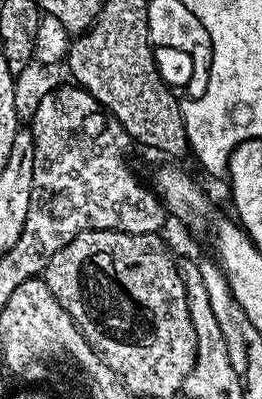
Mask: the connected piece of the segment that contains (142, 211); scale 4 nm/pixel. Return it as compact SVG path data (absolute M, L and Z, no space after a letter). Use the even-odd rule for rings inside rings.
M76 84L68 85L61 86L58 90L49 90L38 100L37 107L33 110L33 123L31 123L33 143L35 144L35 160L33 161L31 200L29 201L29 211L27 212L25 223L29 225L29 234L37 234L37 273L39 276L44 275L51 256L55 256L55 252L59 252L59 248L63 248L75 236L79 236L79 232L87 232L88 230L118 230L124 234L155 234L164 231L165 218L167 219L165 205L158 197L157 191L152 185L147 184L147 186L144 186L137 179L136 172L129 167L129 145L131 145L129 133L117 123L116 118L106 113L86 90L81 89Z

